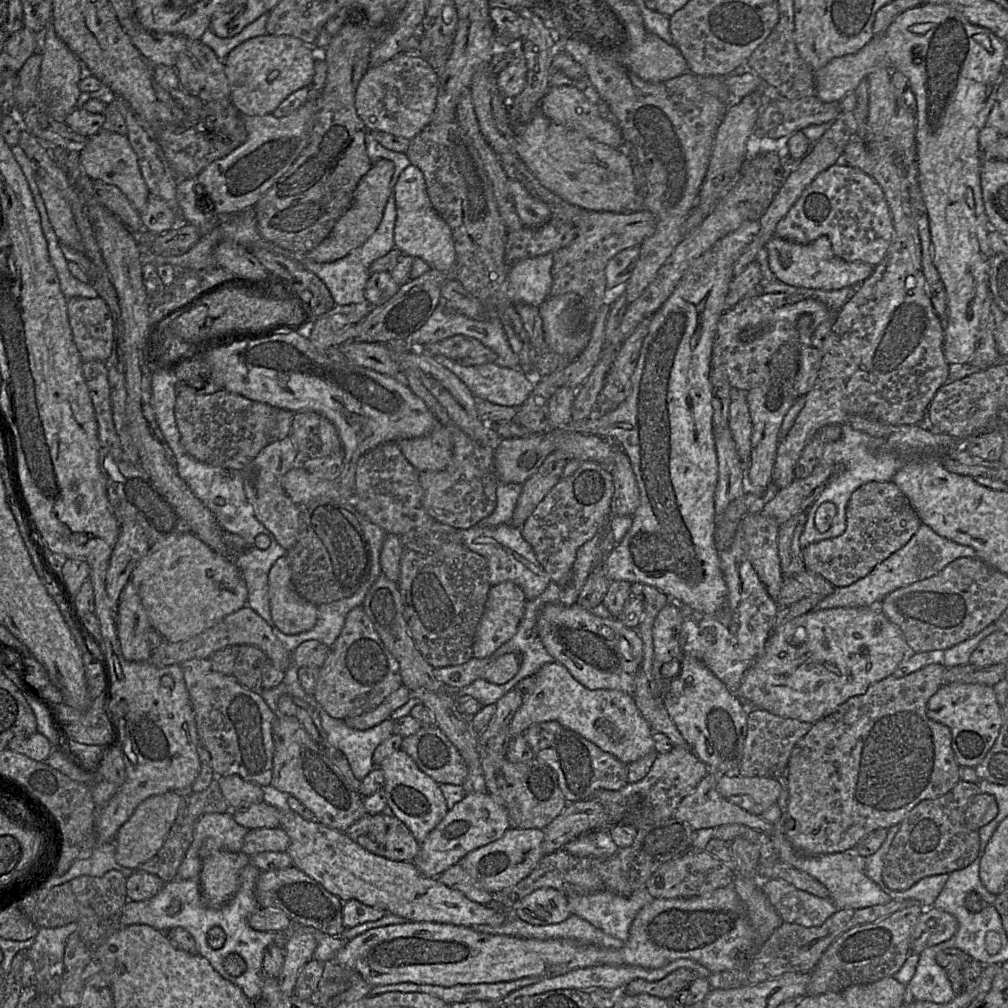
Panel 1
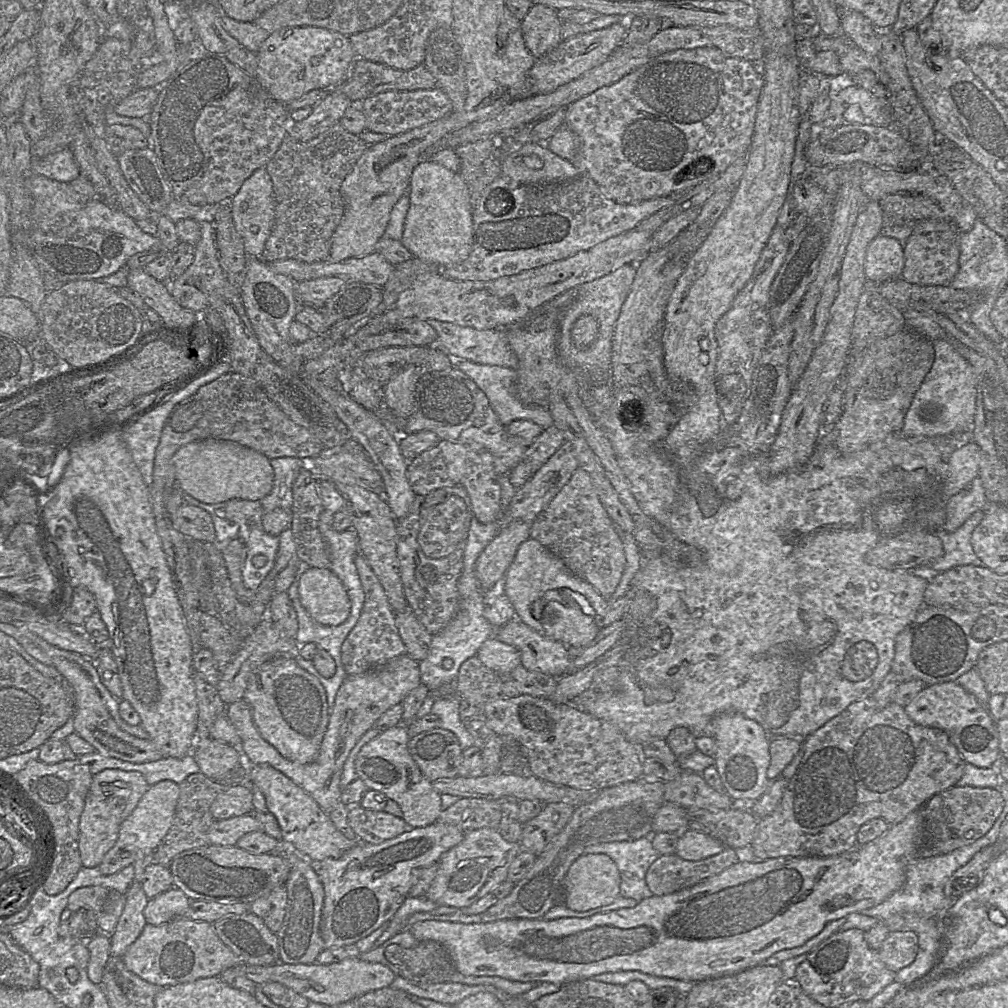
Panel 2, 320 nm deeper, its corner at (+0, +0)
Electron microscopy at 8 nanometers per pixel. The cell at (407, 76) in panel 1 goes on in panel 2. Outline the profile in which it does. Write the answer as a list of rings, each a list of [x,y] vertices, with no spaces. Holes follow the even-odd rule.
[[[438,86],[413,91],[385,91],[364,99],[358,105],[365,115],[367,130],[388,136],[424,126],[452,111],[451,100]]]

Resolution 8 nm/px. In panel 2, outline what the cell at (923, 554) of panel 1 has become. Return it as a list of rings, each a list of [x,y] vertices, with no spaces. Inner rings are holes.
[[[983,511],[975,512],[952,533],[945,530],[933,530],[942,542],[944,553],[941,558],[929,563],[927,567],[936,572],[944,572],[962,565],[985,567],[971,544],[972,533],[983,517]]]

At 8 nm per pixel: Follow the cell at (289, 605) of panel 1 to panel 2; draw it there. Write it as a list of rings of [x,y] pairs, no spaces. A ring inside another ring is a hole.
[[[330,568],[305,571],[298,578],[298,594],[311,618],[322,625],[340,625],[350,613],[347,591]]]

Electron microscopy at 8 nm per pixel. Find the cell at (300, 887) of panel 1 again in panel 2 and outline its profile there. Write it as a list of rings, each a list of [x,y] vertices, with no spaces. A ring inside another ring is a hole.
[[[209,844],[183,851],[170,864],[173,885],[192,900],[251,904],[286,883],[289,862],[277,853],[252,854],[235,846]]]

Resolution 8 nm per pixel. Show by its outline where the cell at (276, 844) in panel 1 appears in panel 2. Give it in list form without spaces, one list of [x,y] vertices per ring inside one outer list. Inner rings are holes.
[[[246,814],[229,819],[214,820],[209,832],[209,843],[219,846],[235,846],[246,833],[262,830],[261,823],[255,815]]]

